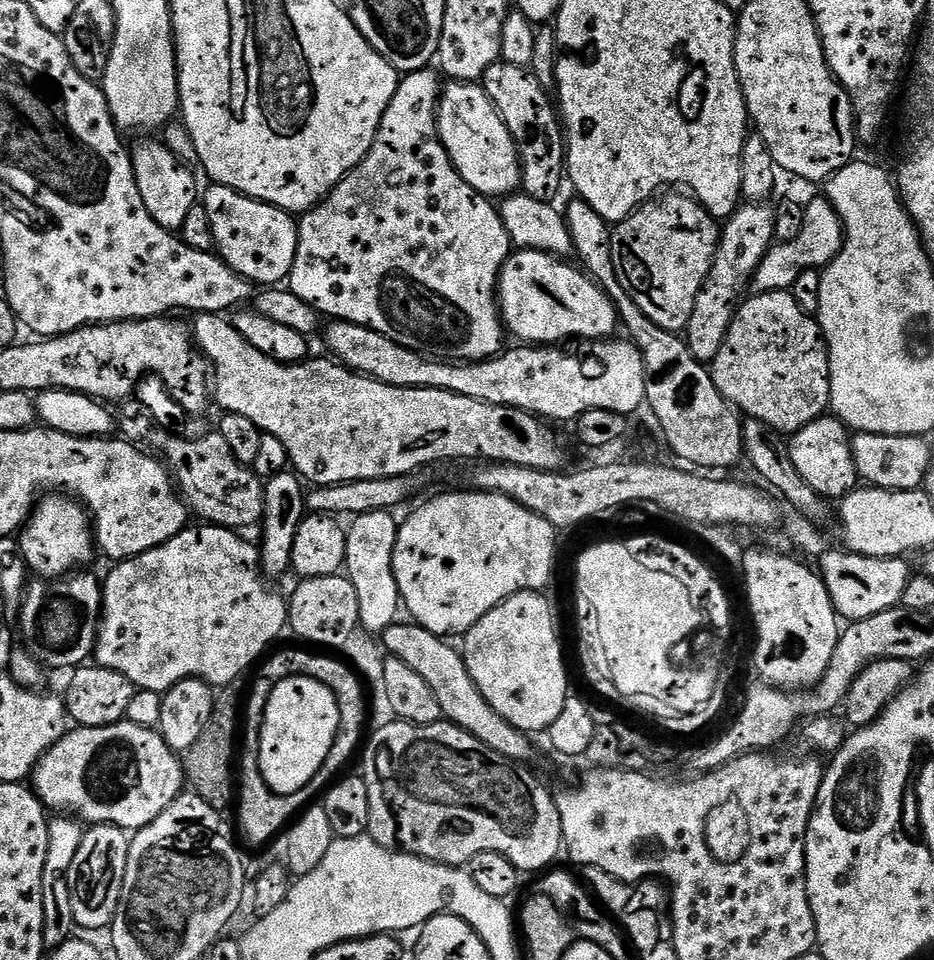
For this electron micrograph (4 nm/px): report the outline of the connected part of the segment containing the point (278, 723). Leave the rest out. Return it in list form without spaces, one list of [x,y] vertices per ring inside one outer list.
[[[287,676],[285,680],[275,681],[266,702],[264,725],[260,727],[260,769],[266,786],[283,796],[305,788],[316,777],[318,770],[322,770],[339,729],[338,702],[325,684],[309,676]]]

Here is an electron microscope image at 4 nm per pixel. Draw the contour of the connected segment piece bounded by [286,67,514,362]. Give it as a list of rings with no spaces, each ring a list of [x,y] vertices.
[[[431,67],[419,68],[417,72],[409,72],[401,79],[398,90],[394,90],[394,98],[390,98],[390,106],[386,106],[386,114],[382,114],[378,134],[364,161],[353,172],[349,172],[315,208],[309,208],[299,217],[298,250],[286,284],[291,292],[302,298],[302,302],[306,302],[325,317],[332,316],[328,318],[348,320],[352,324],[366,326],[410,350],[423,352],[432,358],[449,362],[479,362],[489,360],[492,356],[499,356],[505,347],[506,329],[500,315],[498,285],[500,271],[508,257],[512,255],[514,245],[502,222],[497,205],[489,197],[472,189],[460,177],[458,170],[450,162],[448,151],[440,144],[440,131],[436,128],[436,107],[440,105],[442,80],[435,71],[434,73],[432,71]]]

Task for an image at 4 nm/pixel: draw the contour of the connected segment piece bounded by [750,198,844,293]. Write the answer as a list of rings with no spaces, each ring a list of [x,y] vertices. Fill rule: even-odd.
[[[827,198],[819,199],[807,201],[804,210],[806,222],[802,222],[802,230],[798,238],[785,244],[773,243],[768,253],[760,259],[760,265],[753,273],[750,283],[753,293],[787,292],[794,286],[798,274],[811,268],[823,270],[840,253],[840,248],[844,245],[844,227],[840,221],[840,215],[836,213],[834,206]]]

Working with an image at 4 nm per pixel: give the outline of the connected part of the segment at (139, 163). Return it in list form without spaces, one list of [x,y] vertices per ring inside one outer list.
[[[144,138],[131,149],[132,165],[135,168],[135,181],[138,182],[138,194],[142,194],[142,202],[146,202],[146,210],[150,210],[150,218],[158,222],[168,232],[179,233],[182,222],[186,222],[186,214],[198,202],[196,180],[187,165],[181,163],[163,141]]]

